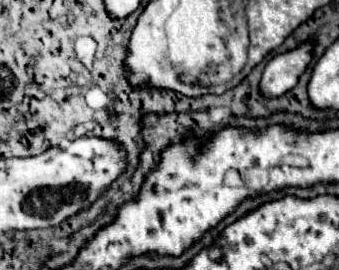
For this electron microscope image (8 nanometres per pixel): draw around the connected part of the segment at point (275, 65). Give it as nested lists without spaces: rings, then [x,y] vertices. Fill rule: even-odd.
[[[299,45],[299,49],[291,49],[291,53],[275,55],[265,65],[261,93],[267,97],[281,97],[289,89],[293,89],[311,59],[311,45]]]

